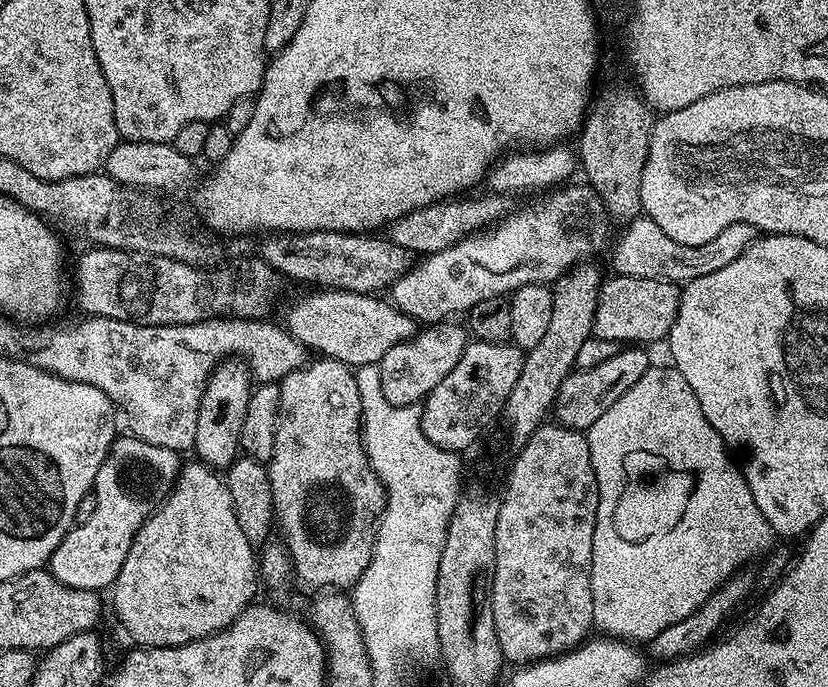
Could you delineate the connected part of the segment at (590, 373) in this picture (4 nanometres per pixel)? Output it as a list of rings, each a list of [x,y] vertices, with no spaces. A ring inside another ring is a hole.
[[[624,346],[607,362],[598,362],[598,366],[590,366],[590,370],[573,370],[556,392],[556,403],[550,409],[555,423],[577,430],[594,426],[594,422],[598,422],[598,418],[602,418],[602,414],[606,414],[606,410],[646,374],[650,360],[644,352],[647,351],[640,346]]]

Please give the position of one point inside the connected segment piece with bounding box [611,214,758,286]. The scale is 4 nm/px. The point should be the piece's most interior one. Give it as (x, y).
(643, 251)

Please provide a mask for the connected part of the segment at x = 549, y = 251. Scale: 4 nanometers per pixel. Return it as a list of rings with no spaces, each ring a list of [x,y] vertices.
[[[573,183],[571,186],[568,186],[573,186],[573,188],[568,188],[565,192],[558,192],[562,190],[556,190],[551,194],[545,195],[548,197],[545,198],[544,204],[532,204],[529,208],[522,209],[521,212],[513,211],[511,214],[505,216],[499,224],[489,227],[487,230],[481,230],[473,232],[467,236],[463,236],[459,242],[454,246],[450,246],[446,250],[435,252],[429,256],[417,259],[408,272],[402,274],[400,278],[390,285],[390,292],[392,292],[392,296],[390,295],[391,303],[402,309],[406,314],[413,316],[421,325],[427,326],[430,324],[439,324],[447,321],[449,318],[459,317],[456,316],[459,312],[460,315],[467,314],[471,308],[478,306],[478,302],[486,302],[486,298],[494,298],[495,296],[507,297],[509,294],[517,292],[518,289],[522,286],[526,286],[527,284],[551,285],[564,272],[569,272],[573,266],[587,261],[589,257],[591,257],[588,255],[590,255],[592,251],[600,252],[604,248],[604,220],[606,221],[604,203],[596,196],[596,191],[592,188],[585,186],[583,183],[580,183],[581,185],[575,184],[576,183]]]

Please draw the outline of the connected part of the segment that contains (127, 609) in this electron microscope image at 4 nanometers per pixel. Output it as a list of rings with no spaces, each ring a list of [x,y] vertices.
[[[193,462],[193,464],[185,463],[181,467],[180,474],[176,477],[176,485],[168,493],[164,503],[145,520],[138,530],[138,534],[126,554],[126,562],[122,562],[122,570],[118,570],[118,578],[110,589],[110,595],[112,595],[112,608],[116,611],[116,616],[120,619],[125,630],[128,631],[133,645],[141,648],[169,648],[213,636],[215,632],[220,632],[223,628],[231,626],[243,614],[244,609],[253,603],[255,596],[252,595],[255,594],[256,588],[258,589],[258,552],[253,544],[246,542],[246,534],[242,534],[242,526],[238,526],[234,502],[230,498],[227,483],[222,479],[221,473],[217,469],[210,468],[206,464]]]

